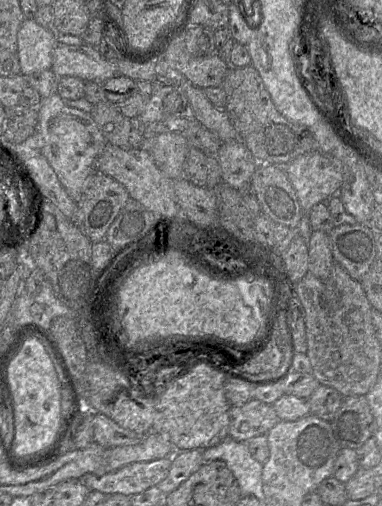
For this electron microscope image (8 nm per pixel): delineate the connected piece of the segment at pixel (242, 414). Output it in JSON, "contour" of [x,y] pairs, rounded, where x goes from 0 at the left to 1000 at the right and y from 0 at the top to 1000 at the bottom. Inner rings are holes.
{"contour":[[[654,789],[634,800],[605,802],[597,864],[641,874],[668,862],[696,860],[730,832],[712,798]]]}

